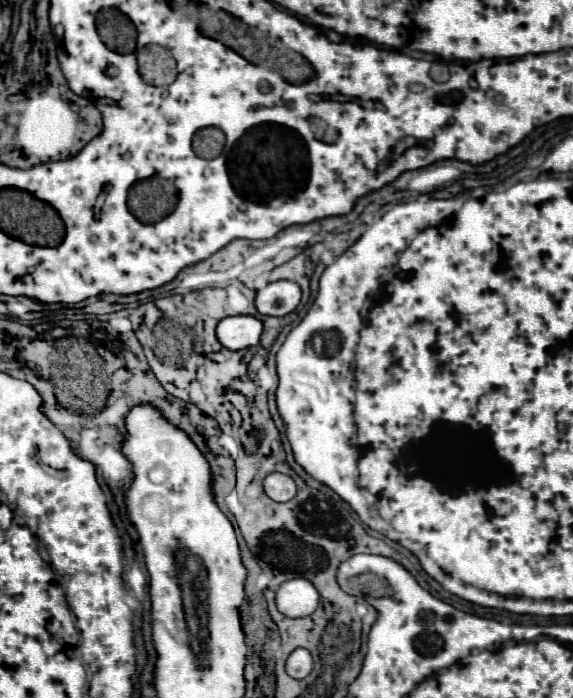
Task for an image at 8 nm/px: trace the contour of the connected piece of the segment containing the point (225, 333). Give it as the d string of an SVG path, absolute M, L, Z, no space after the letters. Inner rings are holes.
M229 316L217 324L217 340L227 350L243 350L259 344L263 324L253 316Z

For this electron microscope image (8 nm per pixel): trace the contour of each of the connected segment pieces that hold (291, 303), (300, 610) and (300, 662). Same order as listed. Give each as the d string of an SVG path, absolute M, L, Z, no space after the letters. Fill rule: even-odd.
M277 280L257 290L255 308L263 316L287 316L301 300L299 284L291 280Z
M293 578L277 588L275 604L287 618L305 618L317 610L319 594L305 578Z
M299 648L299 650L291 652L291 656L287 658L287 674L289 674L291 678L301 680L301 678L309 676L311 670L313 670L313 658L311 658L309 650Z

